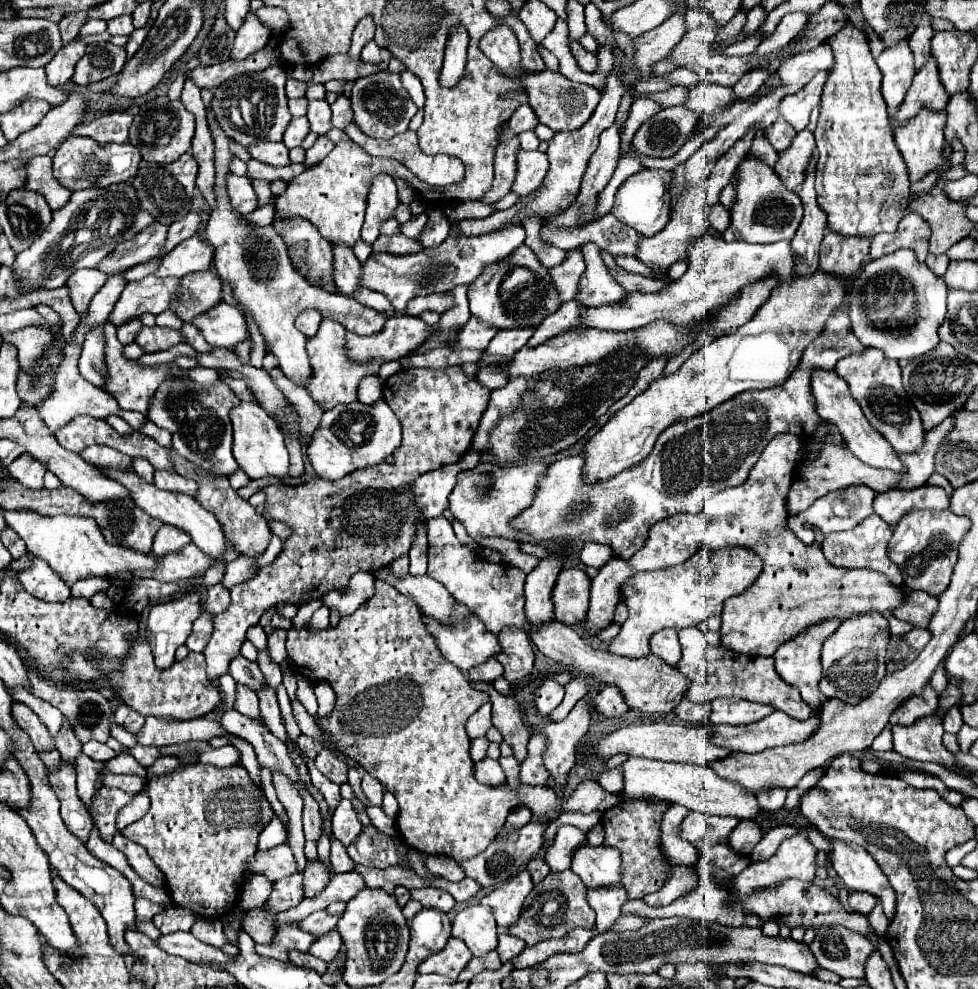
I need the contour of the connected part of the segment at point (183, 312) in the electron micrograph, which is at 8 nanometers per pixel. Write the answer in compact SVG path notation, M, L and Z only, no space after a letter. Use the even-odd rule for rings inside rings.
M210 271L188 273L180 279L178 295L170 303L170 311L176 313L184 323L192 321L198 313L214 307L222 301L222 283L220 277Z

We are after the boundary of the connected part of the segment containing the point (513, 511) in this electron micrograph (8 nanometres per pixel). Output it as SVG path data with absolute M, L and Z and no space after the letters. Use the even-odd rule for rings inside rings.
M538 461L518 463L512 467L498 463L480 463L476 469L458 475L458 483L450 493L450 511L466 527L468 535L474 541L482 537L506 537L524 541L524 535L510 527L510 519L530 507L542 473L546 473L546 465Z

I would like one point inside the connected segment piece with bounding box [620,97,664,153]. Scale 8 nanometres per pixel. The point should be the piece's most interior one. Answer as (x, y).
(642, 109)

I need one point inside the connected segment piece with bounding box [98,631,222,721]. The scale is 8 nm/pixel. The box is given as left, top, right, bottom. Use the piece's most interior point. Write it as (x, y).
(183, 691)

